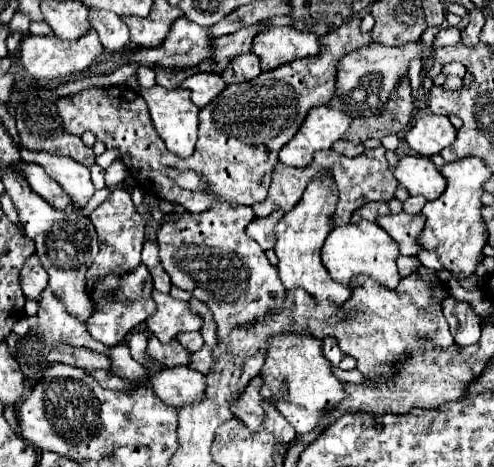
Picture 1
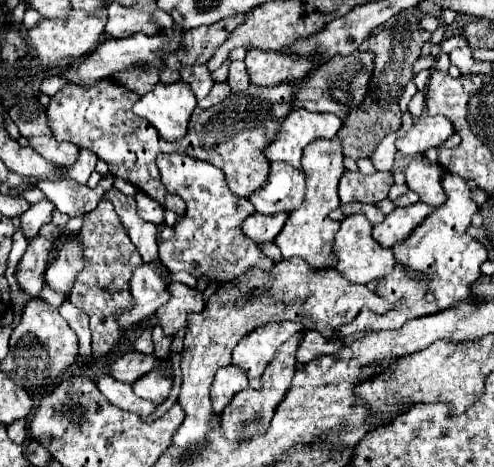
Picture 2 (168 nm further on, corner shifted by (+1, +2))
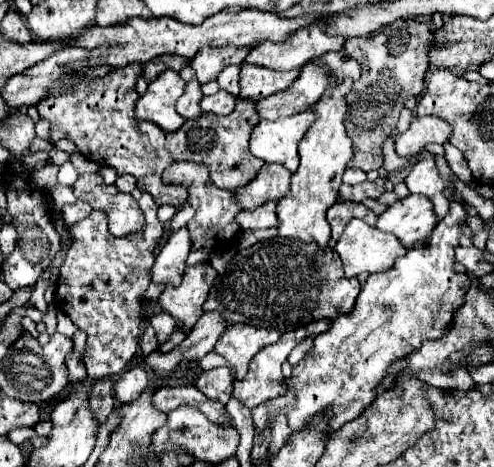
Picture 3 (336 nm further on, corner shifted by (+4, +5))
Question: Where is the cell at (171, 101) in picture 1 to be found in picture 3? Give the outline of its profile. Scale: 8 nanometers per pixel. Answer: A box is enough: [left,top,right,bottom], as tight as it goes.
[135,69,185,131]

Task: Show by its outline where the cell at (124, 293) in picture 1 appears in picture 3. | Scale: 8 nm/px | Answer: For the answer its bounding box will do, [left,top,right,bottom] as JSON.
[149,227,191,287]

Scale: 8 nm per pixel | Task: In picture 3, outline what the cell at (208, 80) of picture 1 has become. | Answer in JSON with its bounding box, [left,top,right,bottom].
[201,89,235,115]

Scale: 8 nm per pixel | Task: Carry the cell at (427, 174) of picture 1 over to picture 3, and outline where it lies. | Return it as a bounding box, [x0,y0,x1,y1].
[405,157,449,219]

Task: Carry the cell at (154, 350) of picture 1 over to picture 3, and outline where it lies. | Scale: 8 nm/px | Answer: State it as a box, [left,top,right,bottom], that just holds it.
[151,313,177,345]

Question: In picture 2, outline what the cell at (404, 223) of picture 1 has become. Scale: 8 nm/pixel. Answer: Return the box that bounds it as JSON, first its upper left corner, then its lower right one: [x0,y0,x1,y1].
[374,202,434,248]

